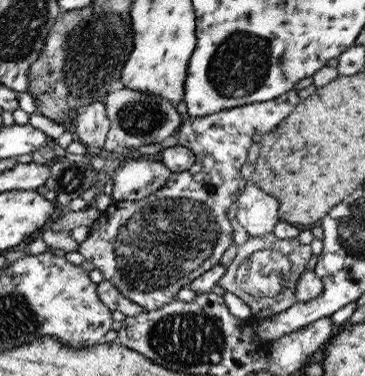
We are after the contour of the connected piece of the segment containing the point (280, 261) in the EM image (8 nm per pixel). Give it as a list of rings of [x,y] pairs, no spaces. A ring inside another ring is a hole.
[[[272,232],[262,237],[249,235],[248,240],[238,246],[237,255],[219,279],[218,286],[225,293],[241,298],[250,306],[252,314],[263,308],[270,308],[273,313],[283,312],[297,303],[296,285],[312,257],[314,255],[311,245],[299,243],[297,237],[282,239]]]

